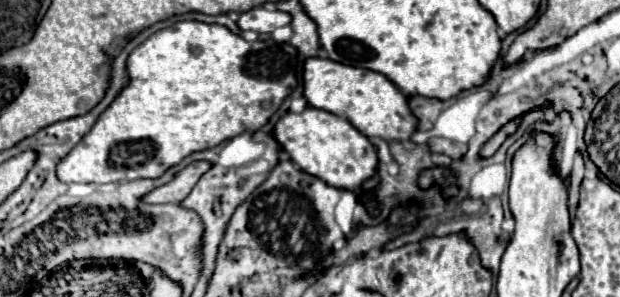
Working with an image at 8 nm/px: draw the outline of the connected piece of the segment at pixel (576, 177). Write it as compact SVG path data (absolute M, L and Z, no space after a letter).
M577 153L571 171L571 183L568 197L570 203L576 204L578 202L580 185L584 179L584 168L583 158L580 153Z

